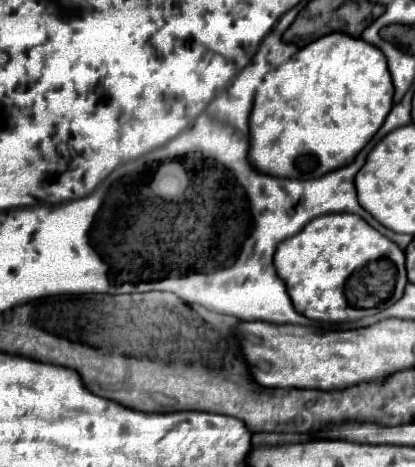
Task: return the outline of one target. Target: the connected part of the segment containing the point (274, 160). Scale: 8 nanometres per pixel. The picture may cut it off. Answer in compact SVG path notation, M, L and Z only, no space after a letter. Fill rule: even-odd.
M345 33L325 35L325 37L309 43L307 47L303 47L299 53L295 53L295 57L291 57L287 63L283 63L275 71L267 73L263 83L257 87L255 103L253 103L251 117L249 117L249 163L255 165L255 171L267 173L267 175L275 175L275 177L287 177L287 179L315 179L315 177L323 177L325 173L331 173L331 171L351 163L357 157L357 153L379 131L379 127L383 125L383 121L385 121L387 113L391 111L391 107L393 107L393 83L391 83L391 73L387 69L385 55L379 49L375 49L373 45L365 43L363 39L353 39L351 35L345 35Z

